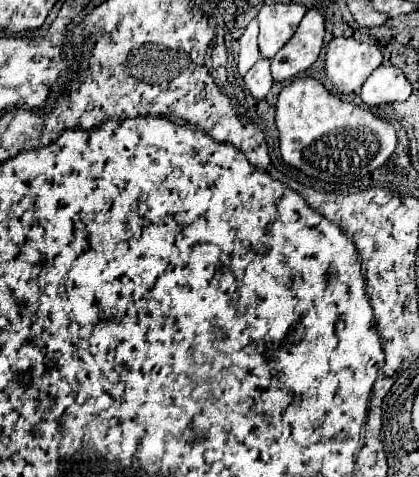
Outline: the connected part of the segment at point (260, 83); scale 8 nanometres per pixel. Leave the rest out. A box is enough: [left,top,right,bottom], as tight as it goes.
[244,59,272,101]

